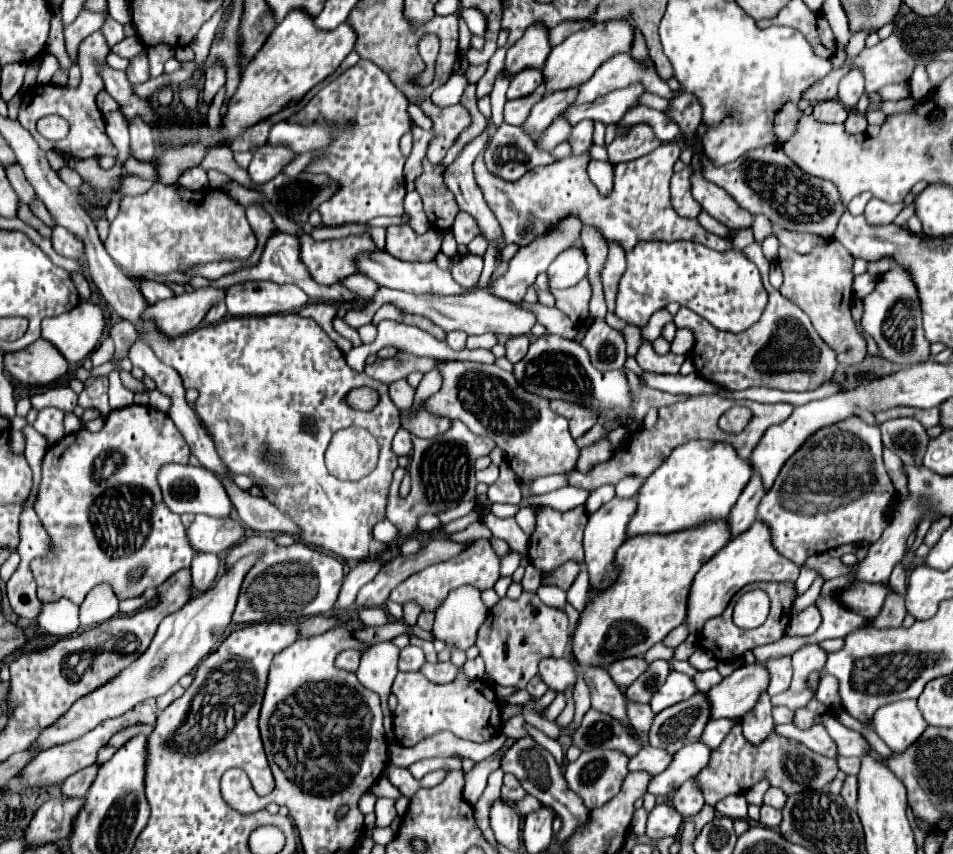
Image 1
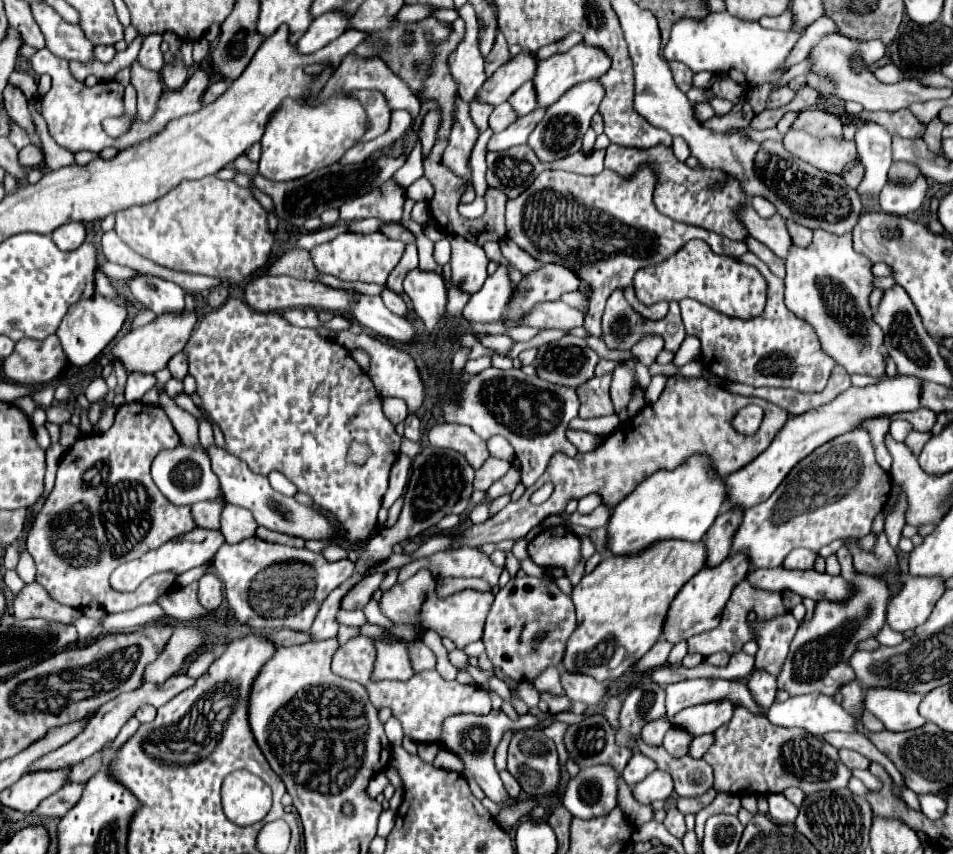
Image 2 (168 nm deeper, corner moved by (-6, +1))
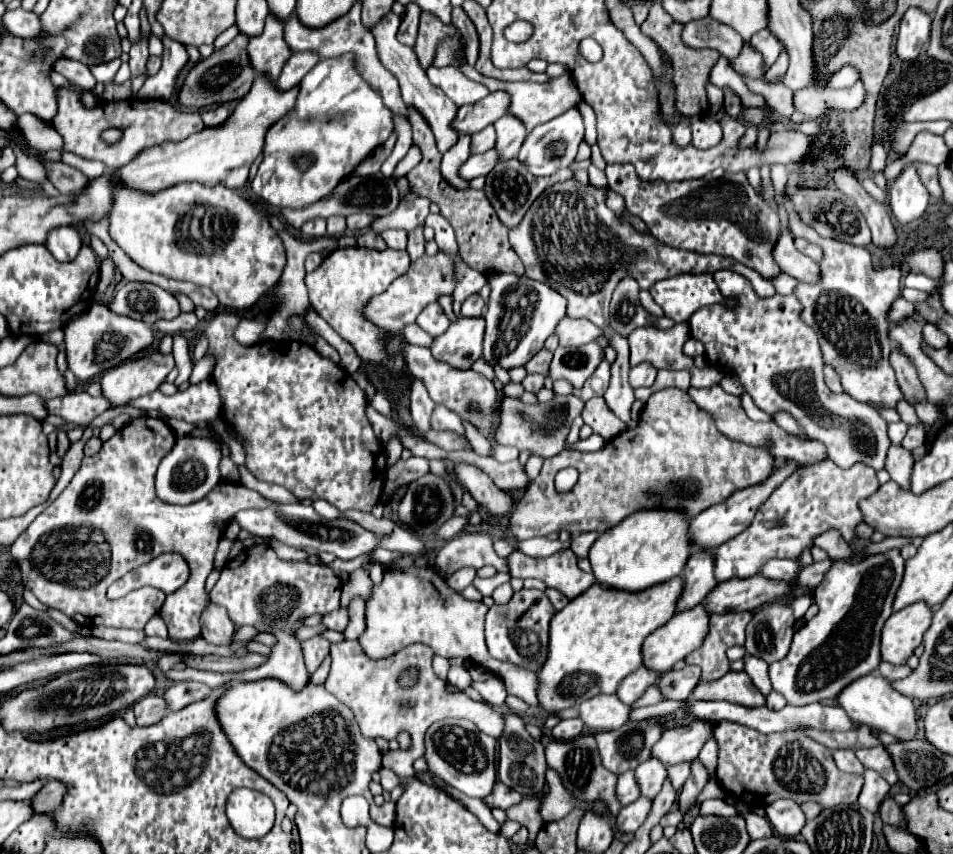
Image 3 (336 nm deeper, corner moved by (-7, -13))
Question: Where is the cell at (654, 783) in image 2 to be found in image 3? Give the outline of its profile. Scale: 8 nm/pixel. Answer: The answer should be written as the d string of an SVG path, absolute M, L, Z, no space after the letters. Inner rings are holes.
M637 798L635 802L627 804L621 808L621 812L617 814L617 824L621 832L635 832L645 820L647 814L651 812L651 798Z

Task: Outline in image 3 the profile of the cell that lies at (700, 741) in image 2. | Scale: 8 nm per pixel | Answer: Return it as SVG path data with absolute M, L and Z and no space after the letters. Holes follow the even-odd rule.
M681 762L681 764L675 764L675 766L667 768L667 778L671 780L675 790L681 790L681 786L689 778L689 774L691 774L691 762Z

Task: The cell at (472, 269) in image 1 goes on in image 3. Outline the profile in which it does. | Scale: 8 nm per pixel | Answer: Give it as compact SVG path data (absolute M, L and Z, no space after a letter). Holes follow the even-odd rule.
M471 294L461 306L461 316L481 316L483 308L485 308L485 300L479 294Z

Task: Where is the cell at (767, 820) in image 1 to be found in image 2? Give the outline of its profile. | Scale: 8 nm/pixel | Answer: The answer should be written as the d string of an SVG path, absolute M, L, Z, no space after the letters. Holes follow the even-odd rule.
M770 794L770 818L778 824L792 824L798 816L798 808L784 794Z

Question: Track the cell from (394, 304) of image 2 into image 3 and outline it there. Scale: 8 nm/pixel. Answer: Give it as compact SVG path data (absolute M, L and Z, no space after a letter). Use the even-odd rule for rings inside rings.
M417 324L405 326L403 328L403 336L405 336L405 340L409 344L417 344L417 346L431 346L431 342L433 342L433 338L427 332L423 332Z

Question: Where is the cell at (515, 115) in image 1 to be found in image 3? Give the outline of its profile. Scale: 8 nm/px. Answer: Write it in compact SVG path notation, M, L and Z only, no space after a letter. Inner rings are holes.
M487 126L481 132L473 134L473 142L471 142L471 152L473 154L481 154L487 152L495 146L495 126Z

